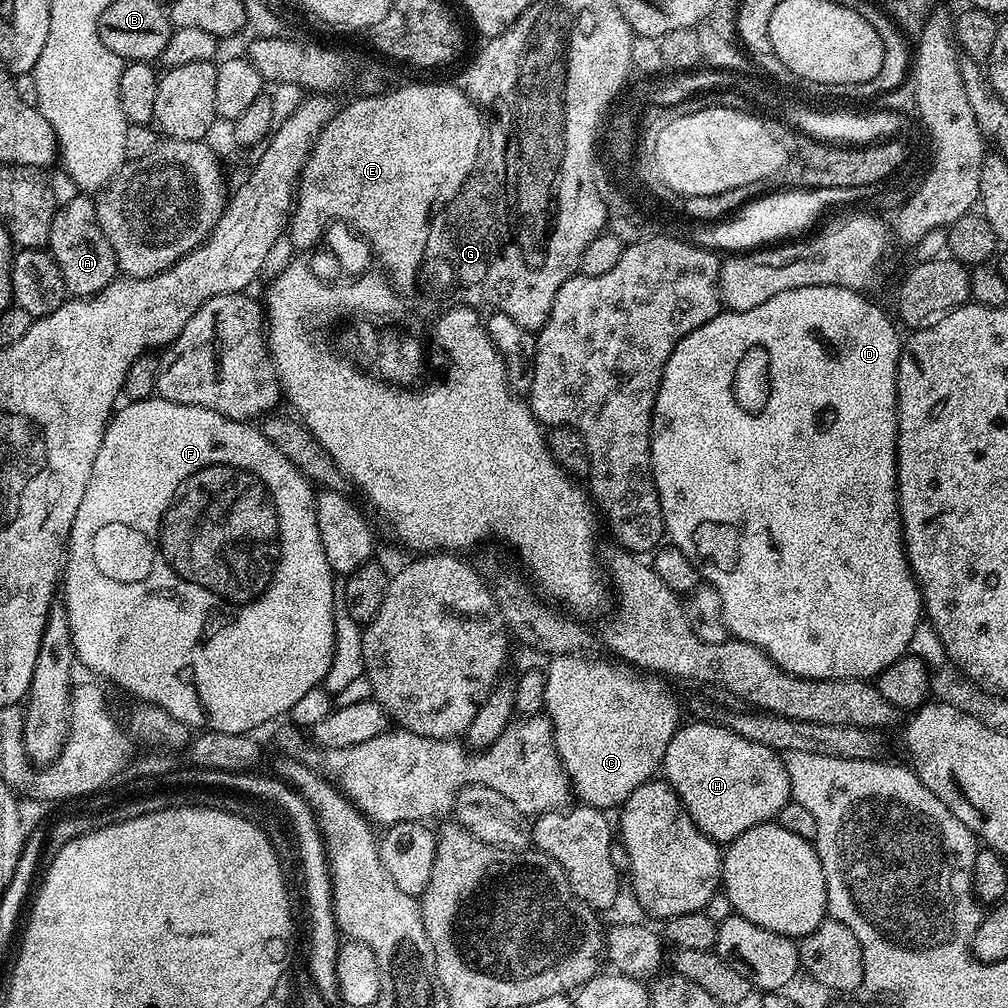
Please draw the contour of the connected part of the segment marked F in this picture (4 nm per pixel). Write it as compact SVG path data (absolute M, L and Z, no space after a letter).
M159 398L147 400L134 400L123 405L119 411L108 421L108 429L104 431L102 446L98 446L98 458L94 458L94 470L90 474L90 482L86 482L86 494L82 494L82 503L78 506L78 514L74 514L74 526L68 535L68 547L66 559L62 569L62 603L66 614L70 618L70 634L72 645L76 651L76 659L81 665L85 664L92 672L105 676L112 684L117 684L124 692L136 696L137 701L145 704L153 704L166 714L178 718L178 722L186 722L192 730L211 730L225 732L226 734L252 734L263 724L276 720L279 716L287 717L291 713L294 702L303 698L306 693L325 683L325 676L330 670L331 658L335 653L335 610L332 597L334 573L330 562L326 562L326 550L322 550L322 538L318 534L318 518L316 517L316 492L309 480L293 466L274 446L270 446L259 427L243 420L231 420L214 410L206 410L202 406L190 406L179 404Z

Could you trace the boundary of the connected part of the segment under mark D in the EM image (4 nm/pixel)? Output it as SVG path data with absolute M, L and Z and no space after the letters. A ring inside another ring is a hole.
M806 286L798 290L786 290L770 298L770 302L762 302L762 306L754 306L754 310L721 311L720 315L706 322L706 326L698 326L698 330L686 334L686 338L682 338L678 346L674 346L664 367L652 411L652 473L662 506L667 539L675 547L680 548L682 554L689 556L698 565L701 577L718 590L724 611L724 621L729 633L735 639L758 646L782 670L811 680L871 681L879 676L882 670L886 670L886 666L890 666L898 657L909 651L915 627L922 621L922 588L917 584L916 577L912 574L912 566L908 563L908 555L904 552L904 527L900 525L900 497L896 494L896 371L900 361L902 336L896 333L897 325L894 320L892 325L891 318L874 301L867 300L868 298L865 293L855 292L849 288Z

